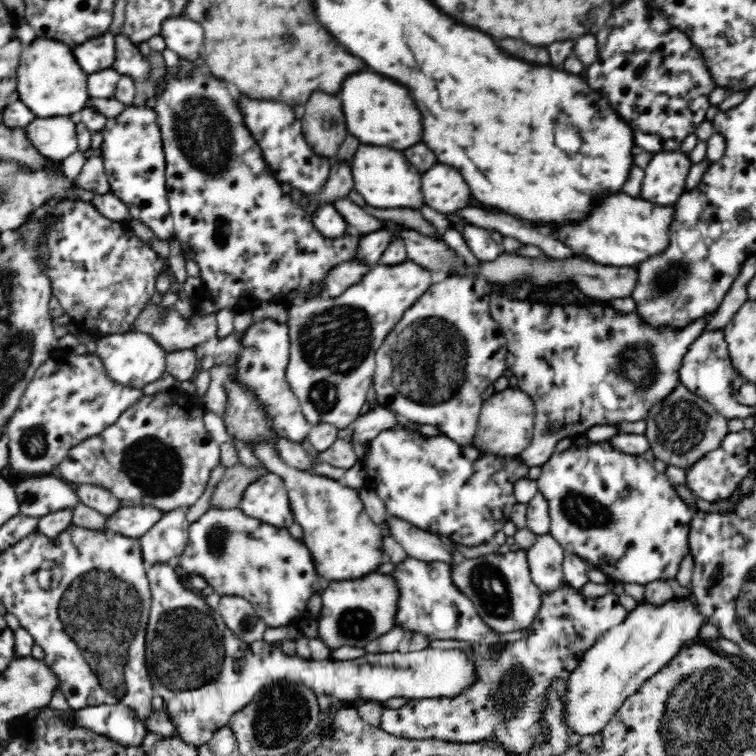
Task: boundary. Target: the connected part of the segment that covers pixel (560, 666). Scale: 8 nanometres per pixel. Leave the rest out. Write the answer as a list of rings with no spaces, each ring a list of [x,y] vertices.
[[[566,584],[553,593],[542,594],[542,606],[539,608],[536,620],[529,628],[533,633],[532,636],[516,642],[507,642],[502,654],[493,654],[488,646],[476,644],[472,661],[476,665],[478,684],[474,684],[474,688],[468,688],[455,698],[410,699],[401,708],[386,707],[379,727],[394,736],[410,740],[440,739],[447,743],[478,743],[483,740],[494,740],[506,751],[516,754],[528,753],[532,744],[542,743],[542,727],[538,720],[543,718],[547,689],[559,676],[568,681],[570,672],[578,667],[583,655],[610,628],[622,624],[629,613],[621,605],[619,596],[611,591],[590,599],[582,599],[578,591],[579,589]]]

